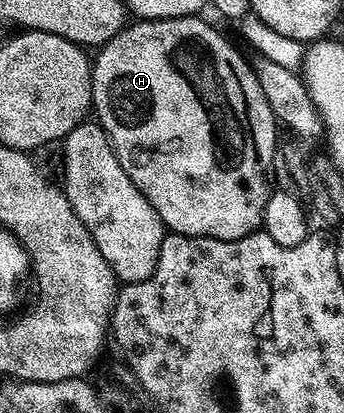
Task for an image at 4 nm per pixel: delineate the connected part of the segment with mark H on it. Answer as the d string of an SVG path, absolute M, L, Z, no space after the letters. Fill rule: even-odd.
M201 17L188 19L147 19L133 21L122 29L111 41L107 41L96 52L93 64L93 105L96 122L109 135L115 157L119 157L119 165L131 177L131 181L147 197L147 201L159 213L166 228L178 235L204 235L207 239L242 239L251 235L261 227L263 209L271 194L271 172L273 159L279 148L277 131L279 124L273 115L271 105L267 105L267 97L263 97L263 89L257 80L257 72L249 63L212 27L204 23Z

